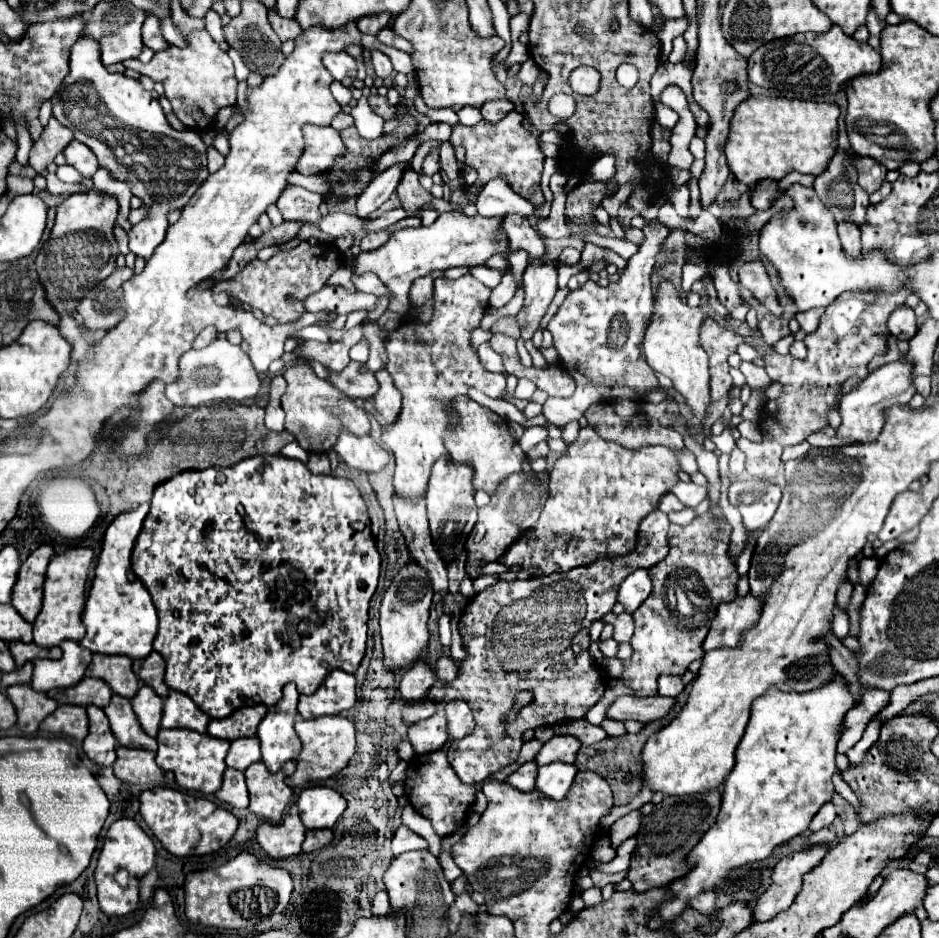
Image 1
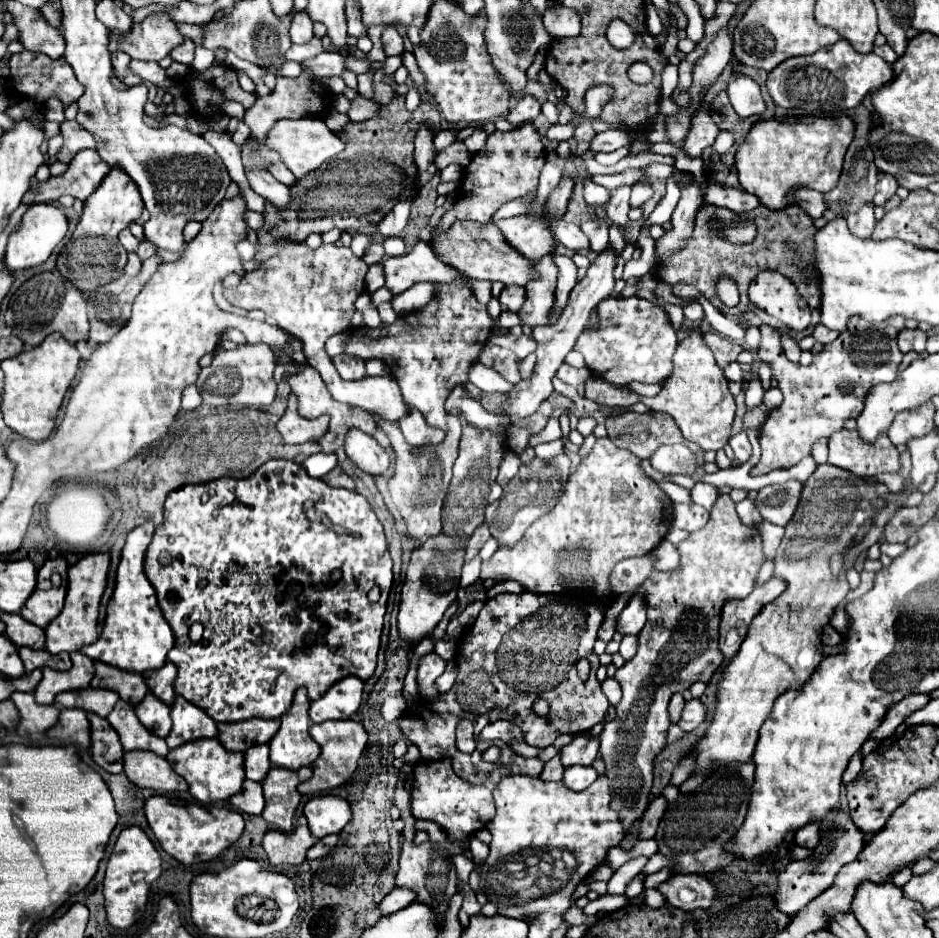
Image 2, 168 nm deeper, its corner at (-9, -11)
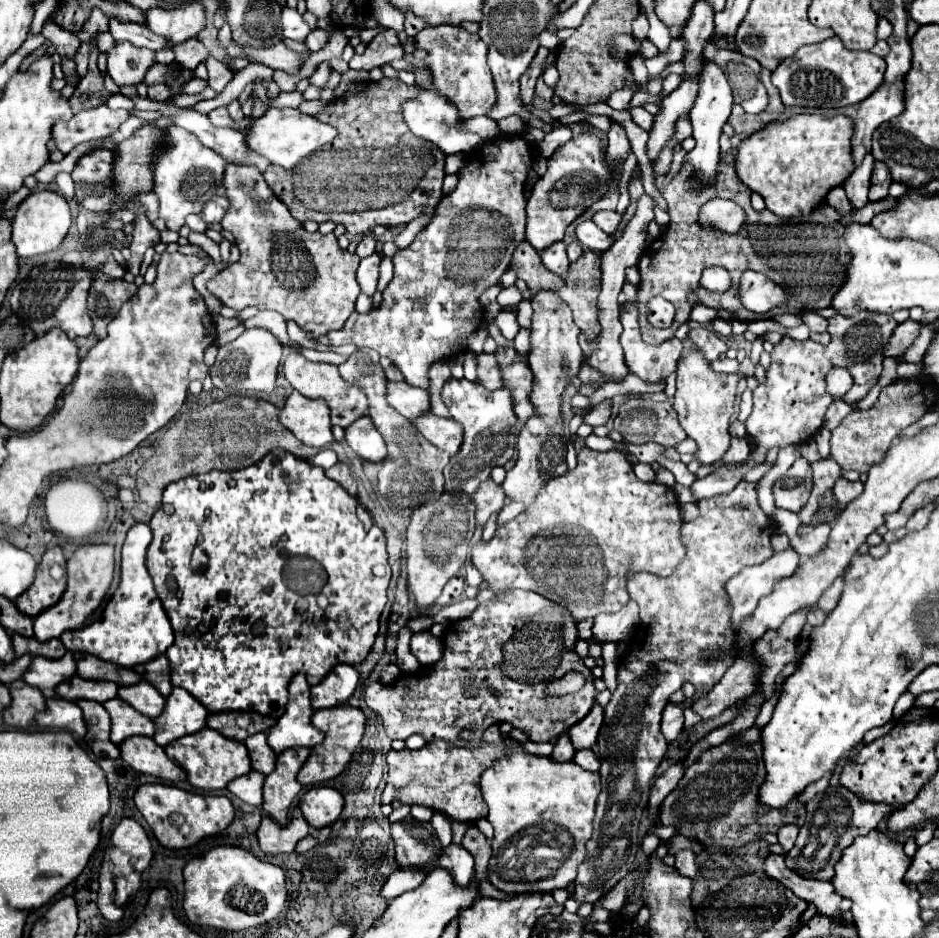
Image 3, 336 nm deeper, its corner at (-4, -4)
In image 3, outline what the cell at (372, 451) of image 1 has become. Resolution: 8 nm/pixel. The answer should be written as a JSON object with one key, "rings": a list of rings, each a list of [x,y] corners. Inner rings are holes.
{"rings":[[[360,416],[354,424],[346,428],[346,442],[350,448],[368,462],[382,462],[386,456],[386,444],[370,416]]]}

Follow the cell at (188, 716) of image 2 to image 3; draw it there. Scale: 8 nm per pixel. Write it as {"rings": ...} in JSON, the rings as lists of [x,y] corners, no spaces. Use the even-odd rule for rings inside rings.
{"rings":[[[174,688],[172,694],[166,698],[164,712],[154,720],[154,740],[160,746],[168,746],[176,738],[200,732],[206,726],[206,720],[208,710],[198,704],[198,700],[184,688]]]}

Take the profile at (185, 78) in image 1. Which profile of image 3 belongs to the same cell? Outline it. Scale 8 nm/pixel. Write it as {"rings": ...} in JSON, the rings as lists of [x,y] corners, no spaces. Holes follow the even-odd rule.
{"rings":[[[116,42],[108,52],[108,74],[118,86],[142,82],[146,70],[154,64],[154,52],[130,42]]]}

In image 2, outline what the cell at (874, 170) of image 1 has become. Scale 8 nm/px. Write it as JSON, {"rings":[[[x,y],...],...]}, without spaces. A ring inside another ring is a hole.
{"rings":[[[879,175],[875,205],[885,205],[895,195],[895,189],[897,189],[897,181],[893,175]]]}

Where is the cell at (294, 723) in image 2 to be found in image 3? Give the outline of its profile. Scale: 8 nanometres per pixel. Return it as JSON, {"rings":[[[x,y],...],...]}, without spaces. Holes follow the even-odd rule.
{"rings":[[[304,672],[292,678],[288,692],[286,714],[268,730],[268,744],[276,754],[296,746],[312,748],[324,740],[324,734],[312,724],[314,710],[310,704],[310,684]]]}

